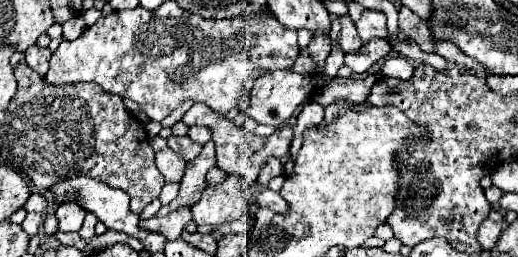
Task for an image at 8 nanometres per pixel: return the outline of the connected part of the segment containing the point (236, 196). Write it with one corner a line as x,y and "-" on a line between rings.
227,176
221,184
207,184
199,202
191,206
195,224
223,224
245,214
247,200
239,176

